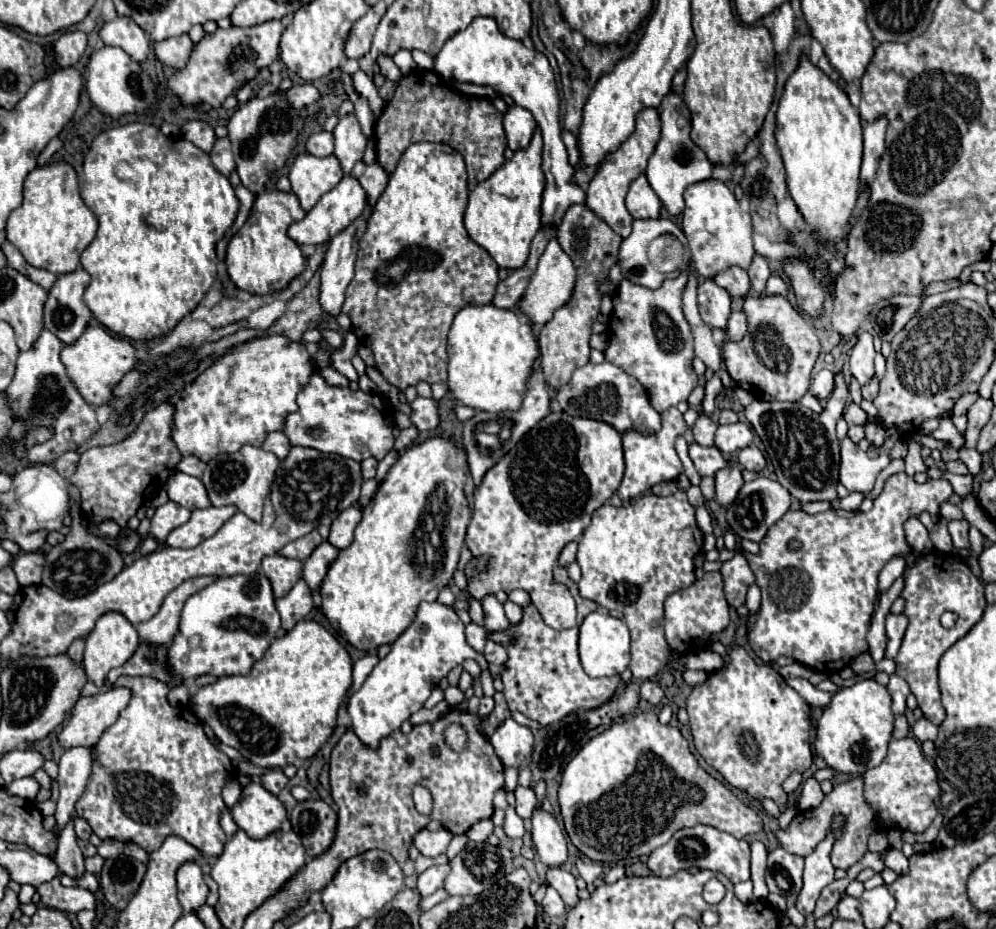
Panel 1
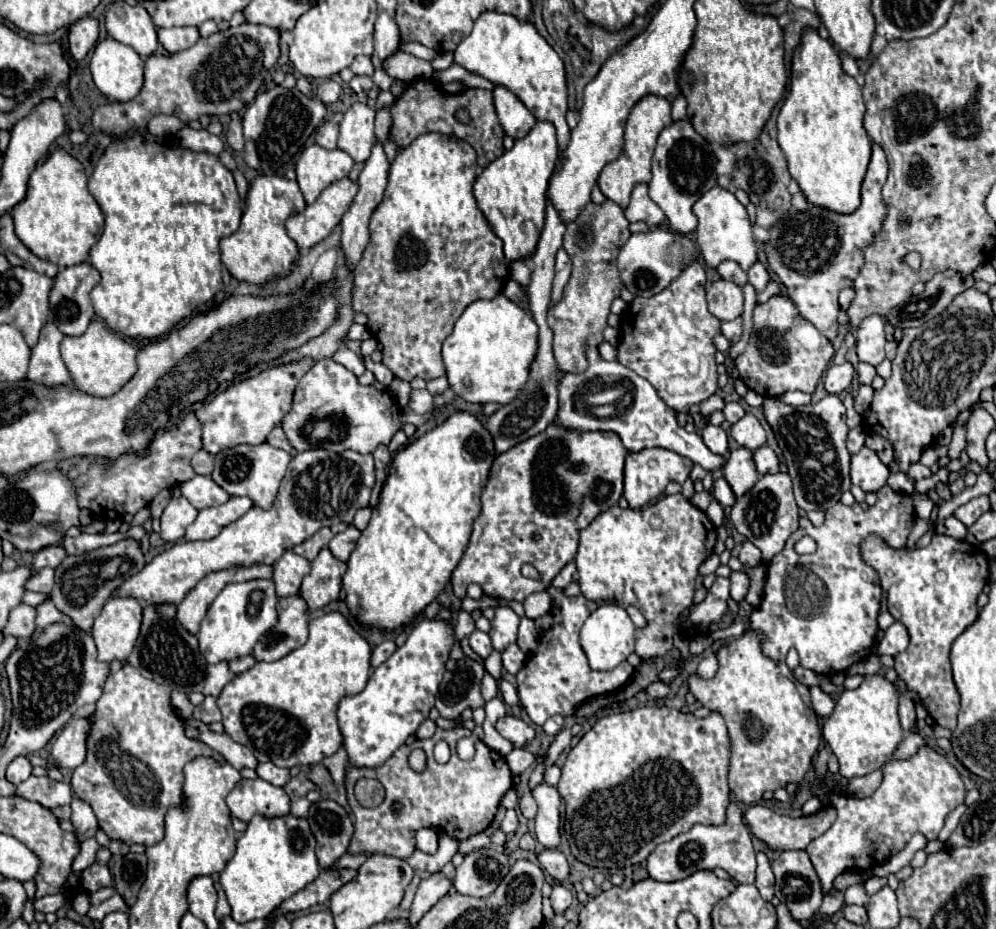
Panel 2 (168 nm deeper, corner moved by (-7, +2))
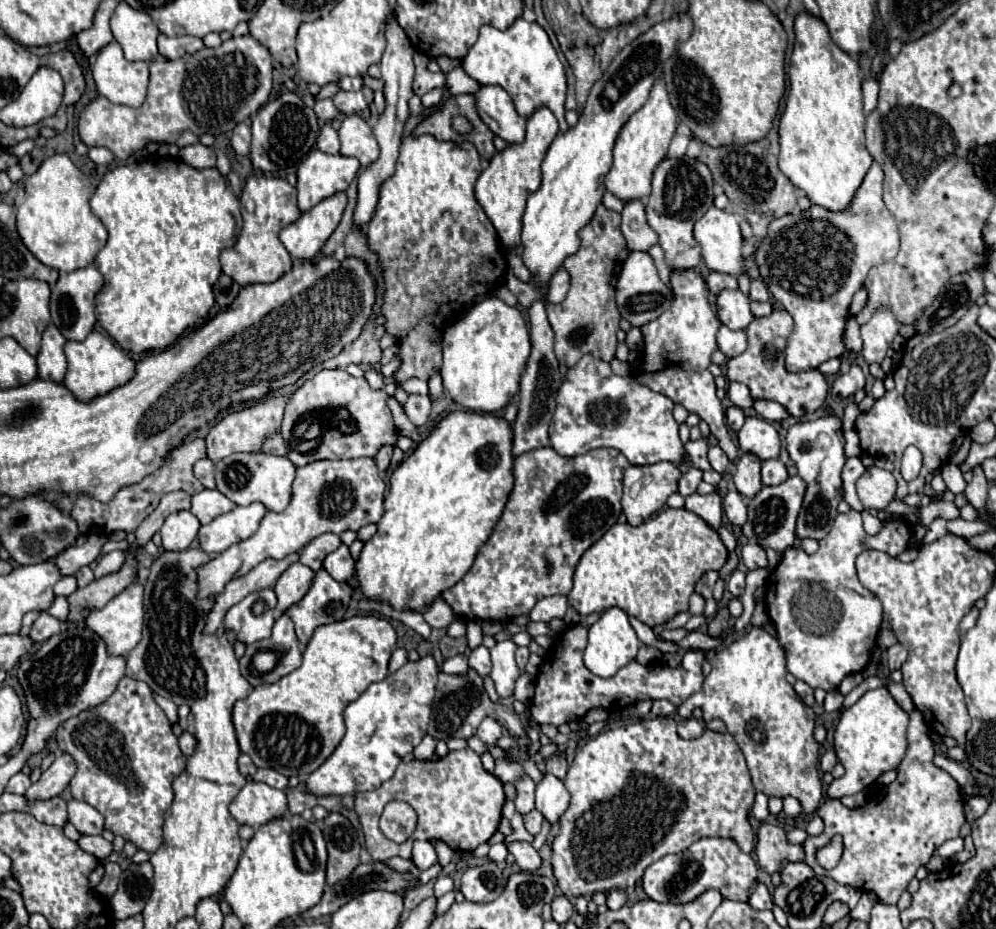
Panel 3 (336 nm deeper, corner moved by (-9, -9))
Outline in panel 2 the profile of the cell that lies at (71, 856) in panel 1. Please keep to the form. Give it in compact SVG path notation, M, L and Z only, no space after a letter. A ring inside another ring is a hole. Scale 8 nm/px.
M73 798L71 810L73 810L71 822L75 826L75 838L77 838L77 842L83 842L83 840L95 836L95 832L97 832L99 826L97 826L97 818L95 818L91 806L87 802L79 800L79 798Z

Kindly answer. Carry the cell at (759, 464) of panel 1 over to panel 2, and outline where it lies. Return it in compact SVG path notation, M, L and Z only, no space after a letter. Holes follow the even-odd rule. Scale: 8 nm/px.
M761 446L753 450L753 460L759 474L775 474L779 472L779 460L769 446Z

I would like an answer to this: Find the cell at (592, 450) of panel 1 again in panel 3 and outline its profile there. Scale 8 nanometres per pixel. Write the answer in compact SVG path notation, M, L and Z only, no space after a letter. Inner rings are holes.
M541 447L529 453L523 453L515 459L513 475L515 489L509 495L505 511L497 521L497 527L489 541L479 549L479 555L473 567L465 577L447 589L441 599L455 611L459 617L471 621L499 621L527 615L535 603L551 595L567 595L573 587L573 571L581 555L605 535L621 515L621 495L623 495L623 473L629 467L629 461L621 451L601 447L577 457L561 457L551 447ZM539 563L551 563L551 569L539 569Z

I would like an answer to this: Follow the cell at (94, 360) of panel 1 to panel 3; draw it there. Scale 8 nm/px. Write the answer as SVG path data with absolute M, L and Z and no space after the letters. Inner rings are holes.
M91 331L83 341L67 341L65 357L67 357L67 373L63 383L81 401L91 401L99 395L105 395L115 387L125 385L135 375L135 361L129 359L127 353L113 339L109 339L99 331Z

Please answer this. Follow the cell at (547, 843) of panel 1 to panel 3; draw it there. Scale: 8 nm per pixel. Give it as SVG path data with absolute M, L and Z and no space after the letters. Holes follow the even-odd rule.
M545 773L543 779L537 783L535 805L537 805L537 811L541 811L549 823L559 821L559 817L569 807L569 797L571 795L565 789L563 781L551 773Z

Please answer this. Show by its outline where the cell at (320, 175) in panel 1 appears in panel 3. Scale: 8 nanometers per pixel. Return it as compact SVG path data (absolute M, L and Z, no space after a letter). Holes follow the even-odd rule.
M313 149L299 165L297 169L297 203L301 211L309 211L311 207L315 207L319 201L345 191L349 187L349 183L355 179L359 171L359 161L353 157L343 157L343 155L329 155L323 153L319 149Z

